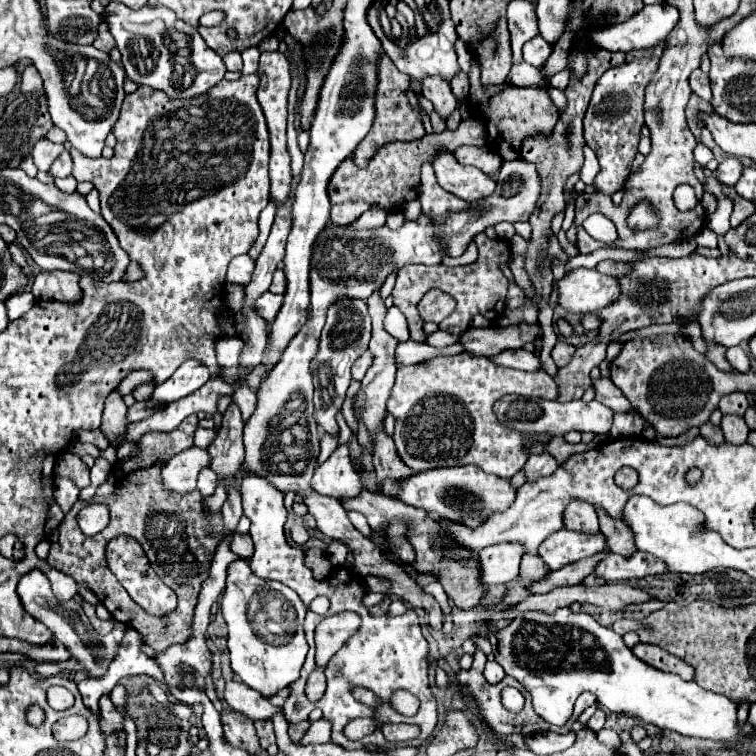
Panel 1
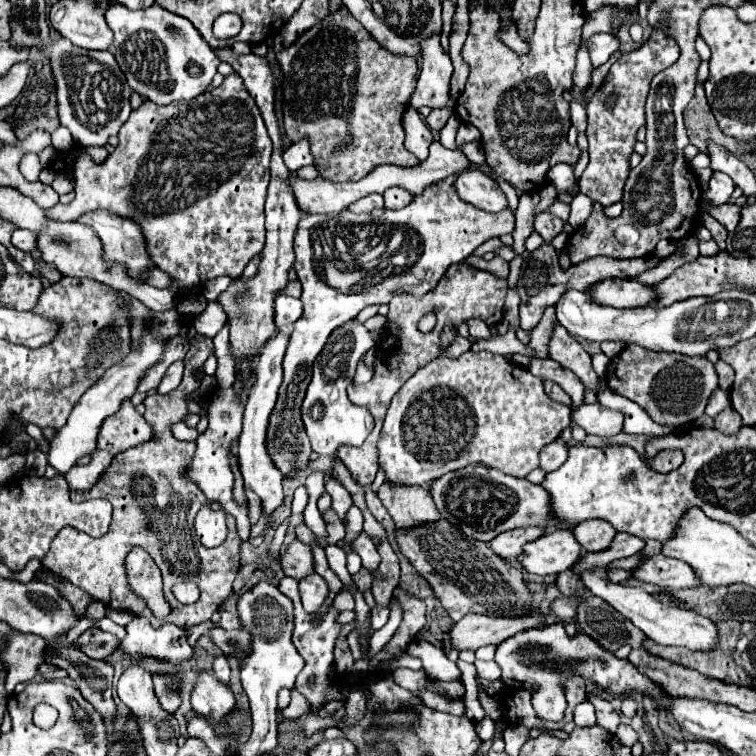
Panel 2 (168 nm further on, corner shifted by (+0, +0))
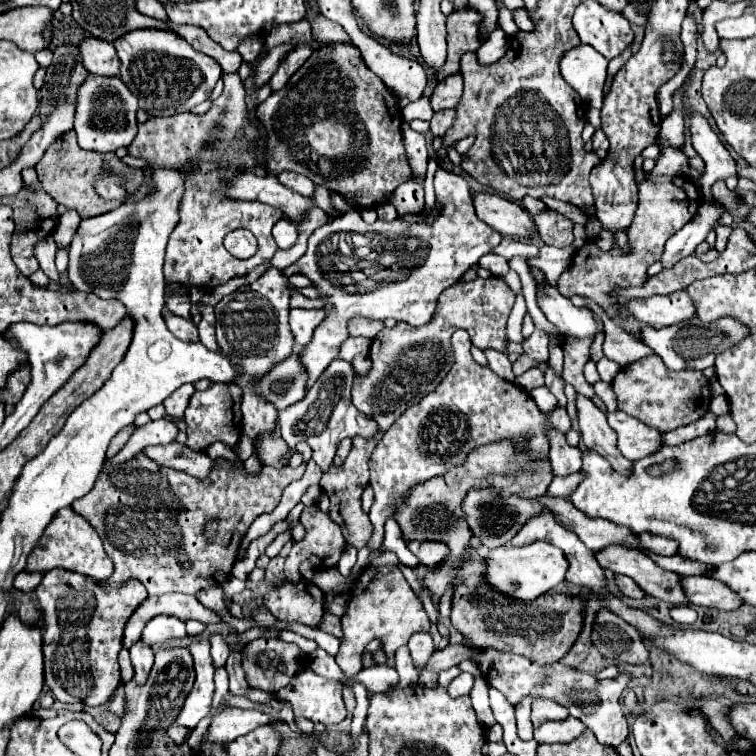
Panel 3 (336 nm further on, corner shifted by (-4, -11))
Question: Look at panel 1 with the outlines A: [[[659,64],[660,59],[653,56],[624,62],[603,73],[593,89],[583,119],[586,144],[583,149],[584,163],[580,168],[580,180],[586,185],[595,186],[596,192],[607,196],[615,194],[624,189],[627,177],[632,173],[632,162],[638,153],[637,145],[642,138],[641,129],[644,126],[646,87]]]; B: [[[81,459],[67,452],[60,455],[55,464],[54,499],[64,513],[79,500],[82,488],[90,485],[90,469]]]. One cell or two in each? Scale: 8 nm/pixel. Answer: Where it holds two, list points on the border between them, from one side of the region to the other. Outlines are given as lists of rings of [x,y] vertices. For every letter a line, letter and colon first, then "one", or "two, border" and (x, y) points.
A: two, border (586, 142), (596, 155), (598, 164), (598, 171), (594, 176), (592, 184)
B: two, border (55, 478), (61, 476), (69, 477), (81, 488)

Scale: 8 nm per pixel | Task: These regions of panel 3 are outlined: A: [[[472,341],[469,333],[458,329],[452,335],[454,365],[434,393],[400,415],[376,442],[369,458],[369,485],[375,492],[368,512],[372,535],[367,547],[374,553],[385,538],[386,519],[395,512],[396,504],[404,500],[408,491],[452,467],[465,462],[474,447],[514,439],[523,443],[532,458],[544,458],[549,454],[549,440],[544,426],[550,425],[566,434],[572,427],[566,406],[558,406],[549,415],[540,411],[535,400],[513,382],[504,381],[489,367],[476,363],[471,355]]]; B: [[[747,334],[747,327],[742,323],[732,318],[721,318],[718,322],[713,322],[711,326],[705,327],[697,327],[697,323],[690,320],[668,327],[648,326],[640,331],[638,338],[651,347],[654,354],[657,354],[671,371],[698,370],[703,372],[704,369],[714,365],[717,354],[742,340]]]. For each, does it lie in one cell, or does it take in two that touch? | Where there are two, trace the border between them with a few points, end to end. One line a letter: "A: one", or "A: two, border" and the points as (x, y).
A: one
B: one

